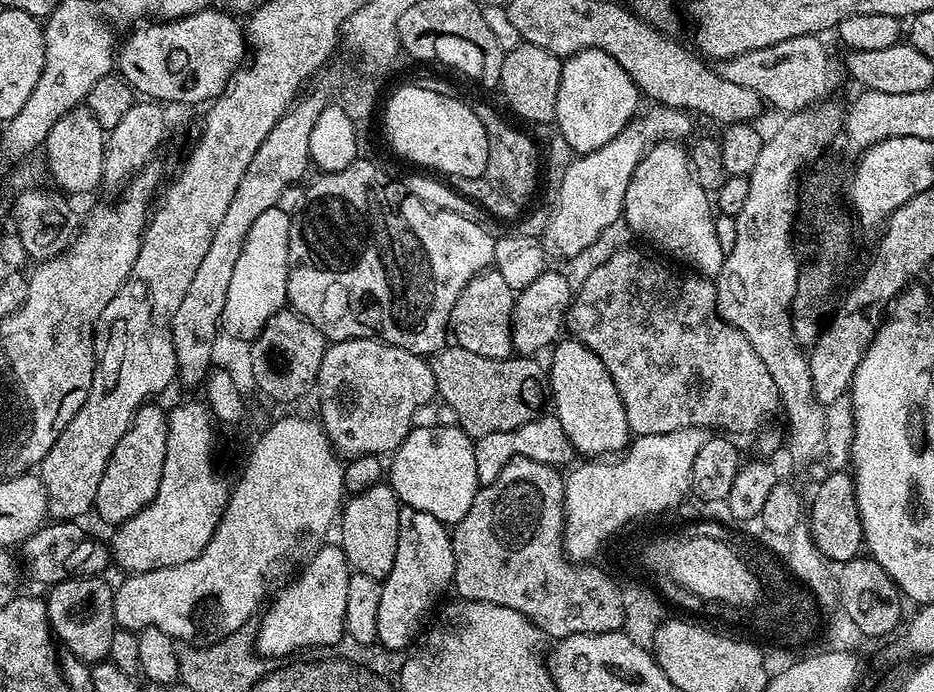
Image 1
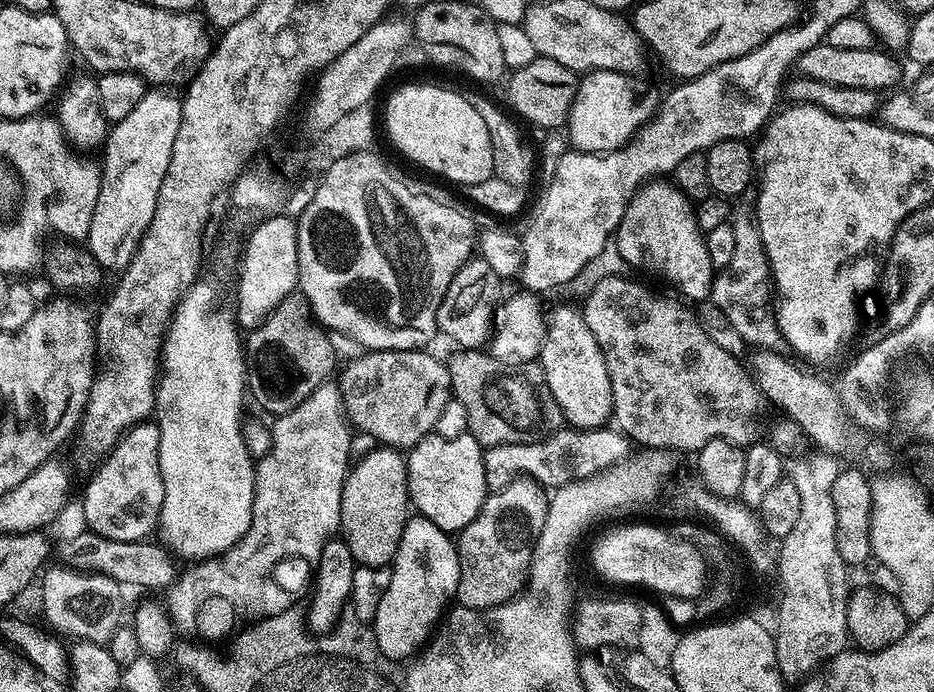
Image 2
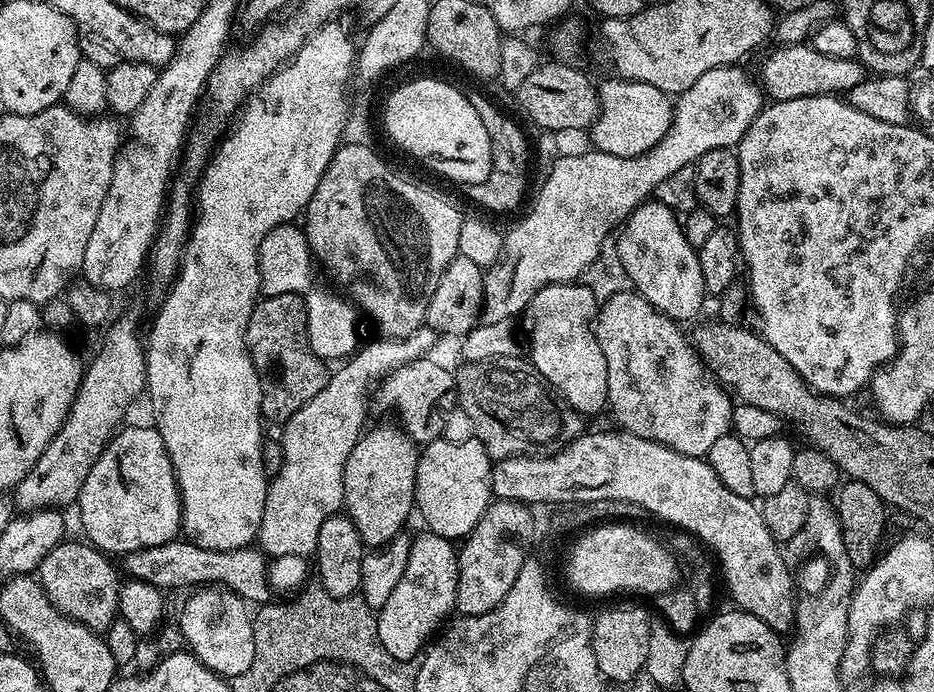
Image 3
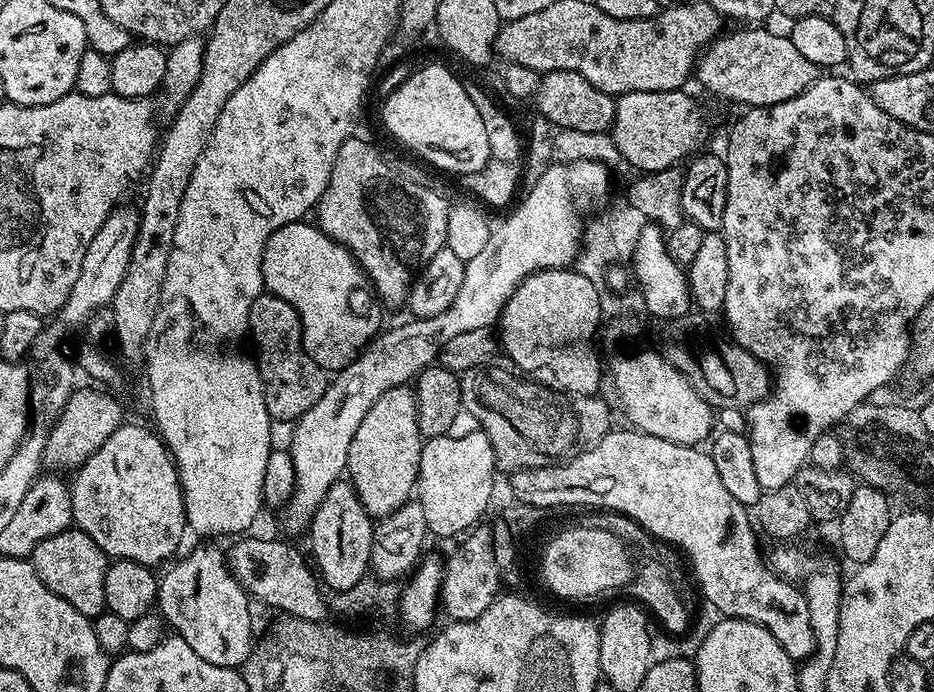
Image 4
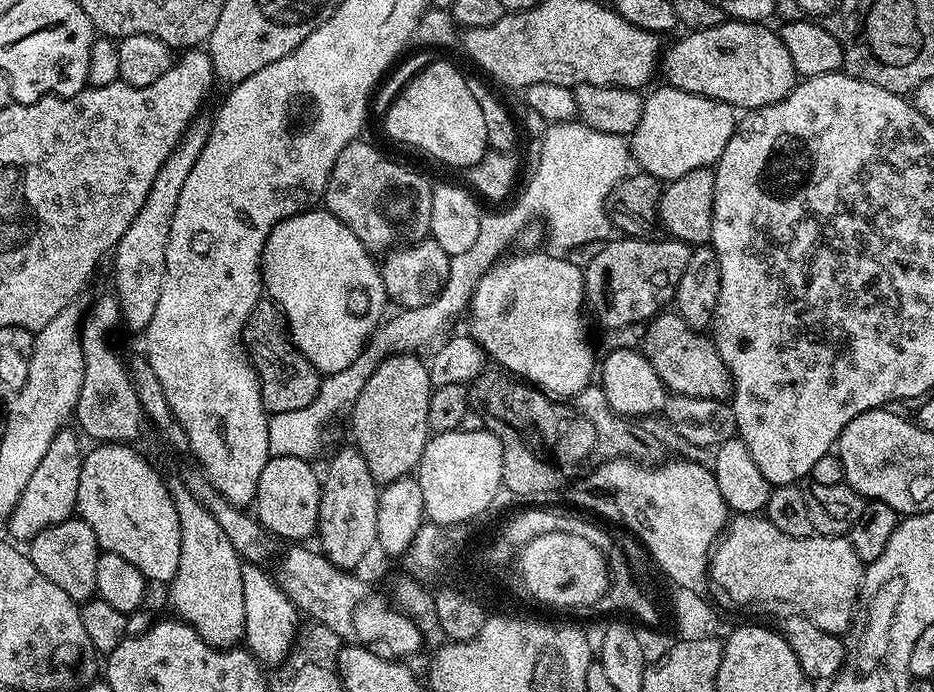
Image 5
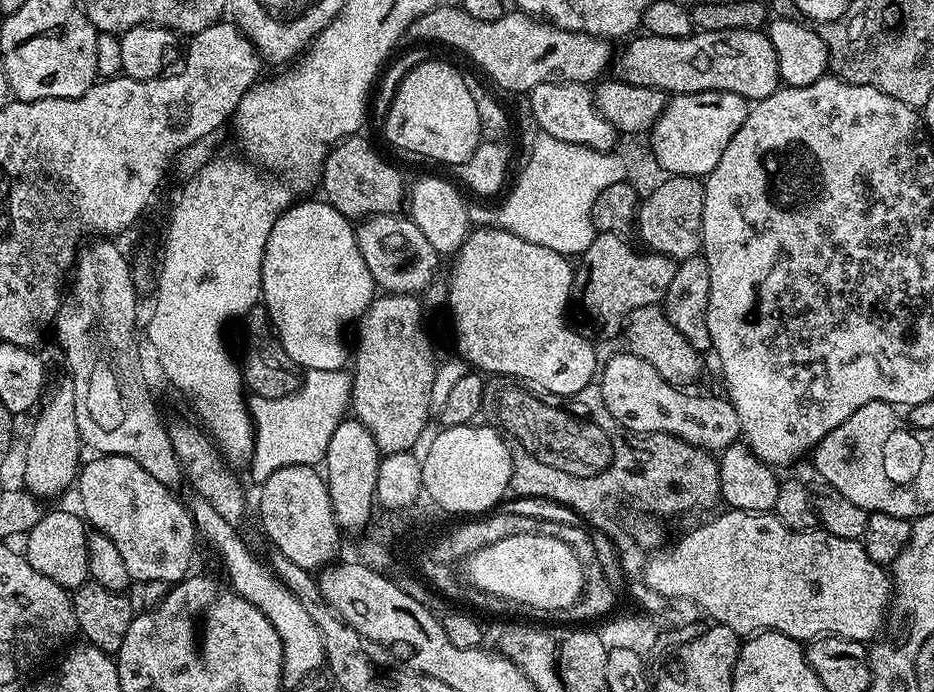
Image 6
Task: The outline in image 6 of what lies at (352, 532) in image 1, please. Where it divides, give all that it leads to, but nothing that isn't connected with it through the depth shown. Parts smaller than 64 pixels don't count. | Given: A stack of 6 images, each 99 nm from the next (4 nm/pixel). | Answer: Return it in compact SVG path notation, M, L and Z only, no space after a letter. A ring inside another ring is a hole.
M393 292L391 294L380 294L372 301L372 305L364 311L363 316L358 321L360 329L356 332L356 352L354 348L354 360L356 356L356 369L351 369L352 378L352 398L350 401L351 411L354 413L355 419L359 420L362 426L366 426L366 430L370 430L370 434L374 438L374 442L380 448L381 453L389 452L407 452L415 449L416 443L420 440L420 435L424 432L424 427L428 424L428 416L432 412L432 403L430 402L430 390L434 386L434 374L436 373L437 361L432 360L432 356L428 353L428 336L424 333L424 308L420 305L421 297L416 294L407 292Z

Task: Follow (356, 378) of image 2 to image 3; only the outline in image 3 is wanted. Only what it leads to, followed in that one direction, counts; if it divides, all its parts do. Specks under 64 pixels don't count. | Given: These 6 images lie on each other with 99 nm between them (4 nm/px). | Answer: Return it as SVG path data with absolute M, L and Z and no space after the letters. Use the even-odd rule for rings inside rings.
M421 358L394 370L379 381L374 400L384 408L393 408L400 415L399 427L412 439L413 444L423 446L445 435L444 427L457 407L456 378L432 358Z

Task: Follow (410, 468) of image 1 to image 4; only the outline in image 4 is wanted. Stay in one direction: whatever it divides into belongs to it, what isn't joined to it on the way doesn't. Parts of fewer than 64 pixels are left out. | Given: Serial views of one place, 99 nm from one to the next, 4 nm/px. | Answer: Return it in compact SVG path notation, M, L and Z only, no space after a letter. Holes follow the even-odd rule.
M473 430L473 432L466 433L465 436L456 435L457 434L433 436L425 439L420 450L420 476L416 480L415 495L418 497L418 501L425 515L425 526L427 531L431 533L432 536L456 536L459 534L459 532L461 532L461 534L467 533L469 529L471 529L473 525L475 525L477 521L483 517L480 515L482 515L484 511L489 511L492 502L492 486L494 481L497 479L498 469L496 467L496 455L490 446L490 442L486 438L486 434L479 430Z

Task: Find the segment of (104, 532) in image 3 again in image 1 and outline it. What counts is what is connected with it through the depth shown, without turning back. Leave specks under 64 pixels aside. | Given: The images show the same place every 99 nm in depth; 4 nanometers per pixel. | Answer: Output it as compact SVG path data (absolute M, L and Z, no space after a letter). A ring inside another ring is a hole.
M146 402L134 414L126 434L114 454L106 462L102 482L98 482L98 494L94 505L95 515L100 515L111 526L125 524L138 510L142 510L158 494L162 482L162 466L166 462L166 442L168 441L168 417L165 409L160 409L156 402Z

